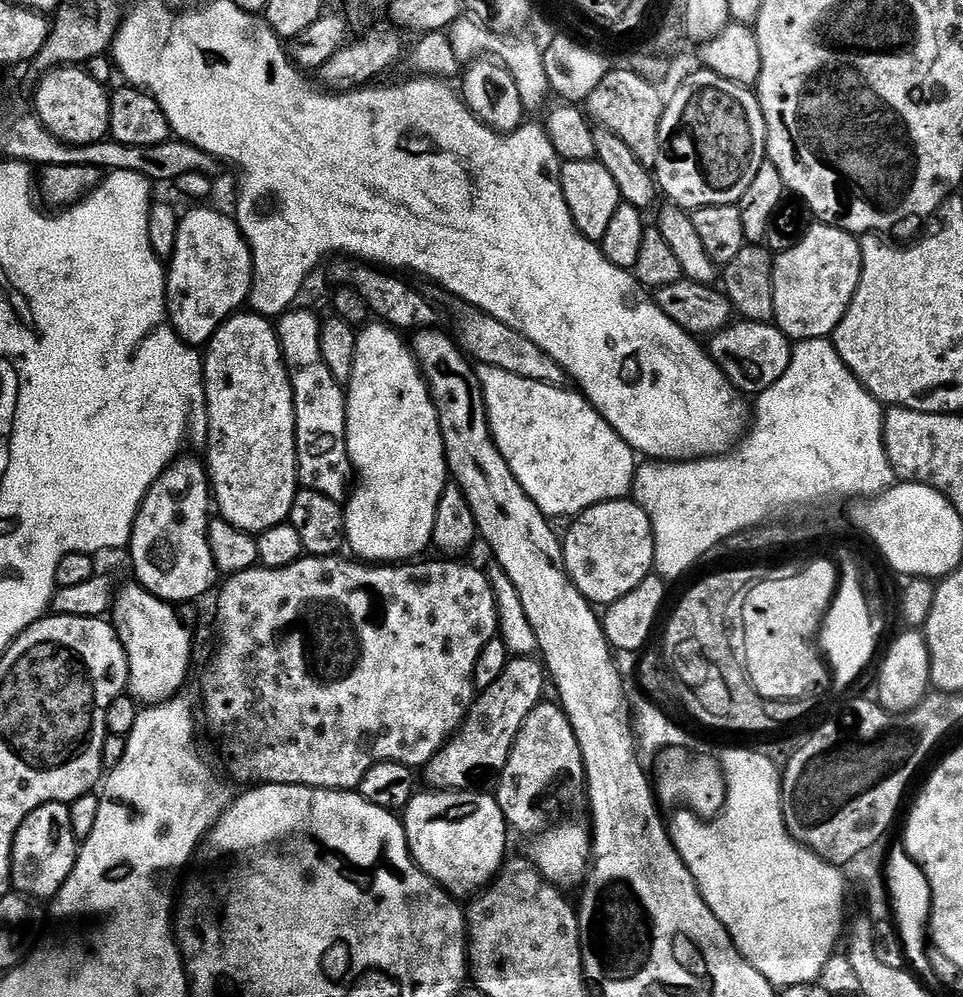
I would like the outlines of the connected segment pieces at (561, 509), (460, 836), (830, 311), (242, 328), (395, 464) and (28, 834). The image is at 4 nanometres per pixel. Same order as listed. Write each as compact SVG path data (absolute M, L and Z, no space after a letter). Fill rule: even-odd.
M484 366L479 369L478 375L490 401L488 425L492 431L492 440L498 446L502 458L506 458L506 466L510 466L518 486L526 490L534 506L538 506L544 516L575 518L595 504L607 500L623 500L633 491L638 467L637 453L633 452L629 444L604 421L600 411L579 391L567 392L569 389L564 386L521 380L518 374L508 374L501 368ZM503 380L512 385L507 388L500 384ZM523 400L524 408L516 408Z
M420 790L402 812L416 865L449 893L487 889L504 866L510 829L495 795L484 790Z
M813 223L812 228L790 250L779 253L774 259L774 323L781 328L789 340L823 340L831 337L842 322L850 302L860 285L860 271L862 270L862 254L860 240L850 232L843 232L833 224Z
M241 310L228 317L220 329L215 332L203 353L204 383L202 400L208 403L208 460L206 467L208 479L214 497L215 507L220 508L219 515L244 532L259 534L274 526L285 523L291 517L294 498L298 491L298 469L296 467L296 398L292 391L292 382L287 364L284 363L284 351L280 348L280 337L273 321L251 310Z
M369 322L359 329L356 337L356 353L354 354L354 370L352 377L346 382L346 399L348 401L348 456L352 459L355 475L360 476L360 485L355 485L354 491L349 495L344 509L344 534L349 549L357 552L355 555L364 562L408 562L419 552L424 552L432 544L434 534L434 518L438 510L438 502L442 498L444 489L449 487L450 473L448 459L444 457L444 439L440 433L440 419L432 401L432 393L428 391L428 382L421 372L419 363L407 339L403 340L397 329L384 322Z
M50 802L38 806L22 822L12 847L12 882L17 893L41 902L51 901L70 878L78 851L78 839L71 825L71 810L67 804Z

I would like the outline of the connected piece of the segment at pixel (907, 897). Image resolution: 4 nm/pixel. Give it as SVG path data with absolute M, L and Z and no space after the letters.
M896 846L896 849L893 850L892 848L887 853L887 870L889 892L887 892L887 895L890 897L890 908L894 916L896 912L896 921L894 921L894 924L898 929L900 942L904 946L907 963L909 965L913 964L911 967L921 981L935 981L934 966L930 966L930 958L928 957L928 949L930 947L930 917L932 915L932 891L928 885L928 880L924 876L924 871L912 861L912 855L903 846Z

